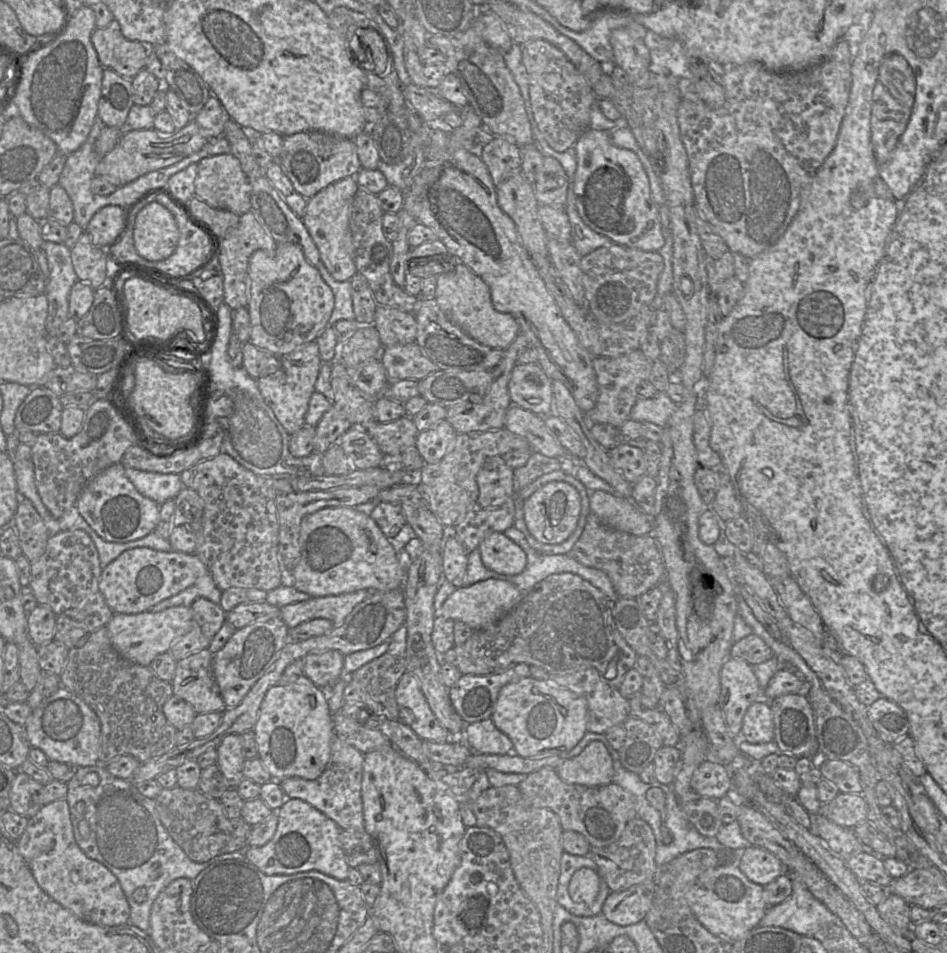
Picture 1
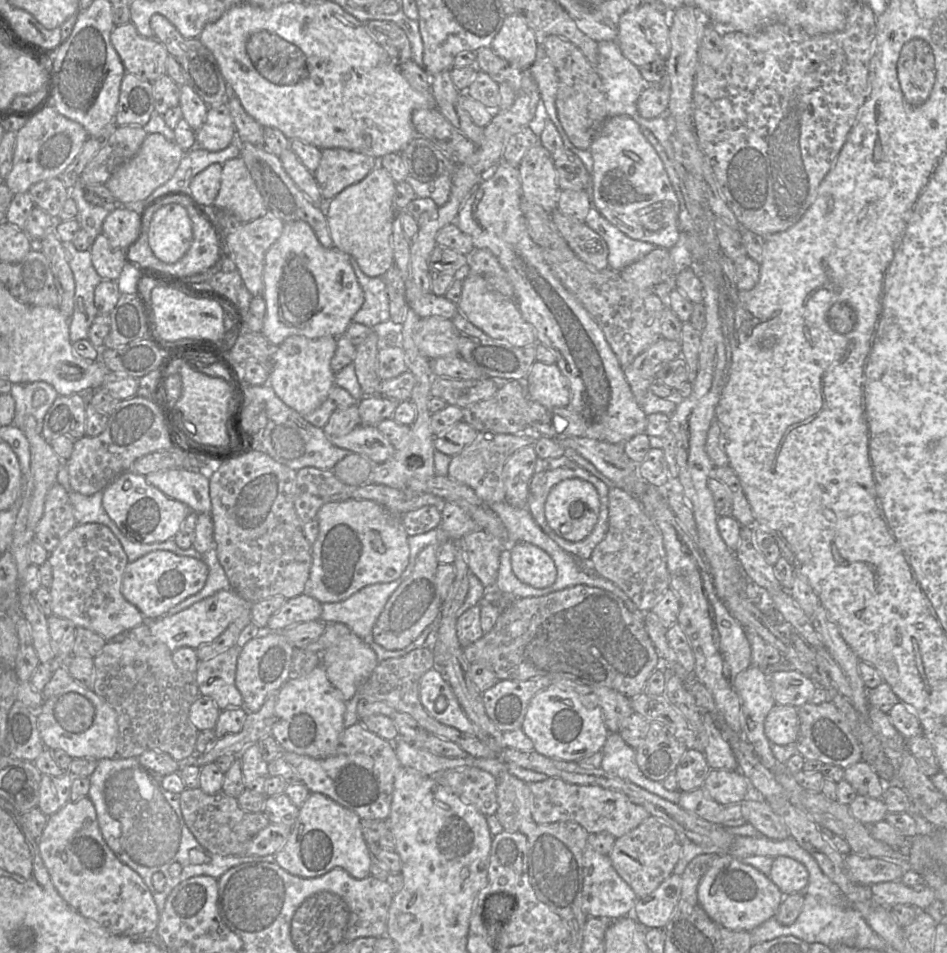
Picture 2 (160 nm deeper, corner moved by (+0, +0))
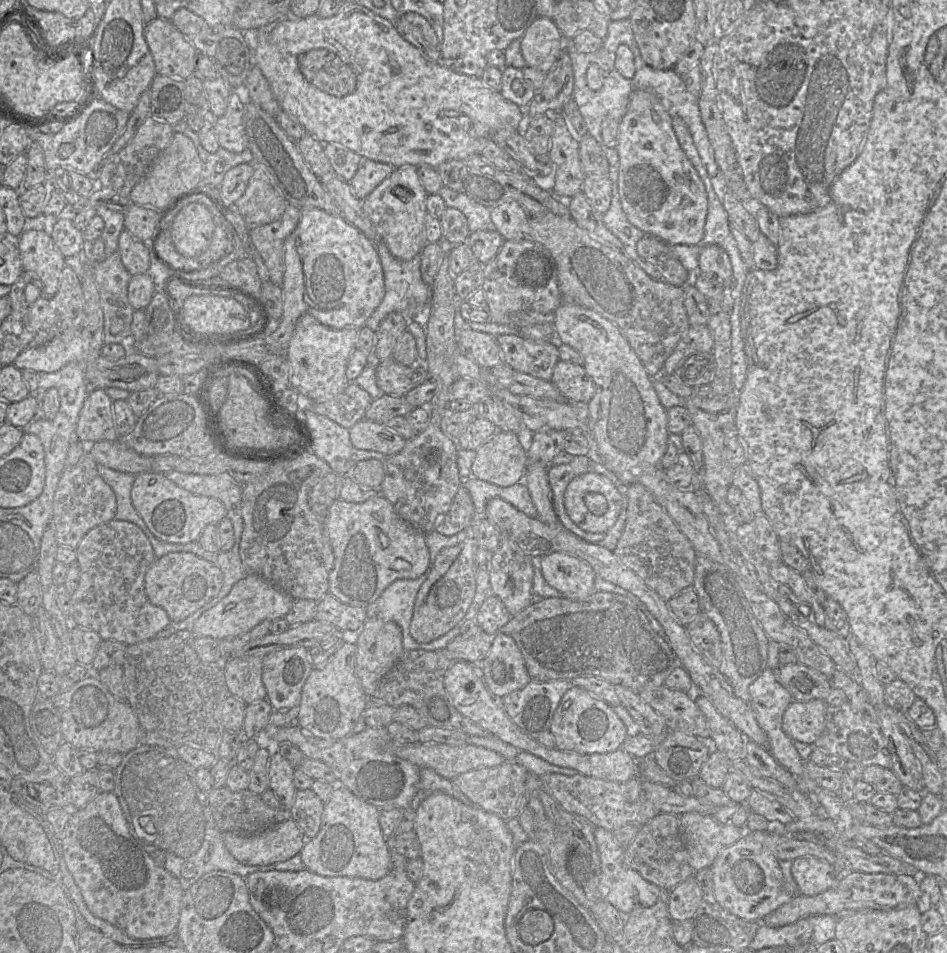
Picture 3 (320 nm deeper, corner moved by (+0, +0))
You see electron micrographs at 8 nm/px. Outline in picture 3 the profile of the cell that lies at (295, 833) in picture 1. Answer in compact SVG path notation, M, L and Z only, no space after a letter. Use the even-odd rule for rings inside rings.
M334 786L330 798L325 803L318 833L305 842L299 853L305 869L321 876L358 877L369 880L379 880L386 876L392 869L391 853L379 825L380 811L357 798L344 786Z

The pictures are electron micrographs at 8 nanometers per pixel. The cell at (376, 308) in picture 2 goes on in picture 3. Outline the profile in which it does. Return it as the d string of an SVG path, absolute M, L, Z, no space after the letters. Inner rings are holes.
M382 241L374 242L374 246L381 260L385 295L365 325L373 331L376 331L381 322L392 312L401 312L408 316L410 320L414 319L417 313L428 305L431 296L431 287L422 277L421 259L419 255L416 255L411 260L403 261L393 257Z

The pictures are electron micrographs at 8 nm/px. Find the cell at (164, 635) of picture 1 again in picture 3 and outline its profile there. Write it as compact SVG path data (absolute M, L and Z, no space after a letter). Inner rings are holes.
M249 573L236 582L225 597L196 619L189 631L196 637L208 636L217 640L235 638L262 621L283 618L291 610L294 601L260 576Z

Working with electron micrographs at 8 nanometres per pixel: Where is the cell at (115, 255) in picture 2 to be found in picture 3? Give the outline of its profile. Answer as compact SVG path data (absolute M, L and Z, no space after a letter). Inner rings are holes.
M124 230L118 242L121 262L131 275L147 273L151 260L163 263L156 239L144 242Z

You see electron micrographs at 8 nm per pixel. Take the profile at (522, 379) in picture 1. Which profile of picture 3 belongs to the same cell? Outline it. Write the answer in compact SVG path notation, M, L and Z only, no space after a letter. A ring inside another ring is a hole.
M559 360L550 380L571 402L587 402L596 390L593 379L580 363Z

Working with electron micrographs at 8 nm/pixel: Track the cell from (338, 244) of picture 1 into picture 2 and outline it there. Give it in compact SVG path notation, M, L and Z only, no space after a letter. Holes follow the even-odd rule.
M377 166L363 180L319 205L326 214L333 247L349 254L370 277L384 275L393 264L393 224L401 211L394 204L396 184L387 170Z

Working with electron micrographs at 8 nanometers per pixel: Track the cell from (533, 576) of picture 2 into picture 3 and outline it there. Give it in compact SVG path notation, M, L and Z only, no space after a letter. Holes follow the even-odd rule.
M564 552L544 555L538 560L546 583L562 596L575 601L585 601L596 592L596 576L586 561Z

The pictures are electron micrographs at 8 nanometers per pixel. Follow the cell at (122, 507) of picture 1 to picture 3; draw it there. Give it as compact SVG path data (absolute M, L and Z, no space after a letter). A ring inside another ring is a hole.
M163 473L137 474L130 497L145 529L154 538L168 543L195 542L206 526L216 525L228 515L226 507L217 498L185 490Z

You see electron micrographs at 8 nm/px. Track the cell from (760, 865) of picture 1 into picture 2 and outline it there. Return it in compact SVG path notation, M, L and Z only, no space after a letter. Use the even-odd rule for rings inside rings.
M787 856L774 858L768 876L784 895L804 891L809 880L806 866Z

